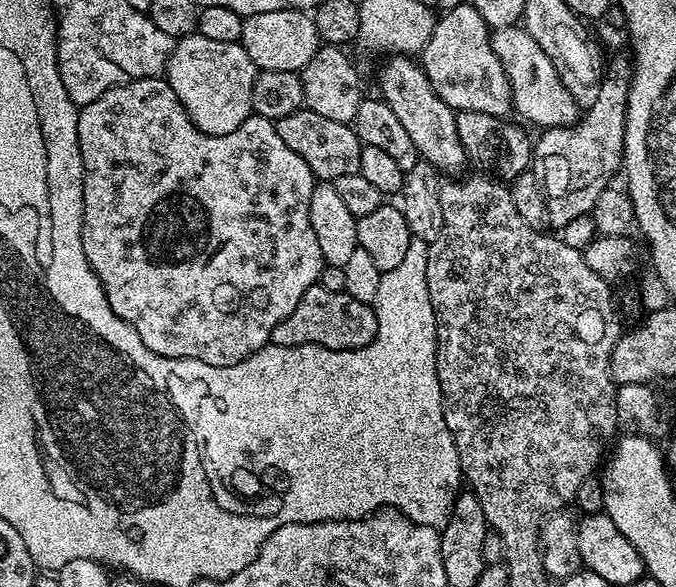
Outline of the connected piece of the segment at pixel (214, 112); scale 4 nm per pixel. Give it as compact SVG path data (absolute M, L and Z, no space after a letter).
M193 30L181 35L175 41L173 52L166 65L166 79L174 90L178 102L188 111L188 116L195 122L197 128L207 136L221 136L238 130L242 122L246 122L252 111L252 87L256 81L258 69L256 64L246 54L246 50L238 42L220 42L214 38L206 38L199 30Z

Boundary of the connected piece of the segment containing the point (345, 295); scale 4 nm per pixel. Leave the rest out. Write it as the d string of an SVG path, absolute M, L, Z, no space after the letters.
M314 283L306 294L294 306L294 311L272 332L271 343L283 348L302 348L315 346L329 348L332 352L353 352L356 348L365 348L377 339L380 322L372 304L358 302L349 292L326 290L320 283Z

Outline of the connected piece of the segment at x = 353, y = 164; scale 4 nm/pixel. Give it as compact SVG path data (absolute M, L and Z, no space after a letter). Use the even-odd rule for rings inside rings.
M302 106L298 111L286 114L275 121L275 125L278 138L282 138L282 142L286 142L286 146L290 146L306 162L306 166L310 166L317 181L335 182L342 178L342 174L360 171L362 143L352 124L330 122L330 118L324 118L322 114L316 114L314 110Z

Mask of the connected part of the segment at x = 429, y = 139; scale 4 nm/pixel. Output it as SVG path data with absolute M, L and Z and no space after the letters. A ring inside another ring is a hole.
M396 54L392 58L380 72L379 95L388 103L390 110L398 114L398 120L402 126L406 126L406 132L410 134L421 157L432 164L436 160L444 160L444 128L452 128L456 112L448 116L448 111L453 108L432 89L428 75L415 59L404 54Z

